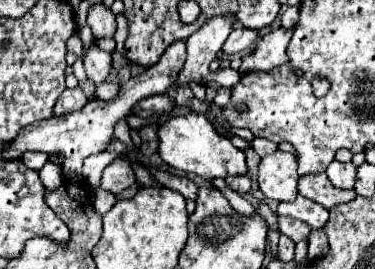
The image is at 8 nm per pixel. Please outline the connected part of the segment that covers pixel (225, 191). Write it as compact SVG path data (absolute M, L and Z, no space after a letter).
M216 179L216 181L210 181L216 189L220 189L220 193L230 201L230 205L240 213L240 215L254 215L256 211L252 209L252 205L244 199L244 197L240 197L240 195L236 195L232 189L228 189L228 185L226 185L226 181L224 179Z

